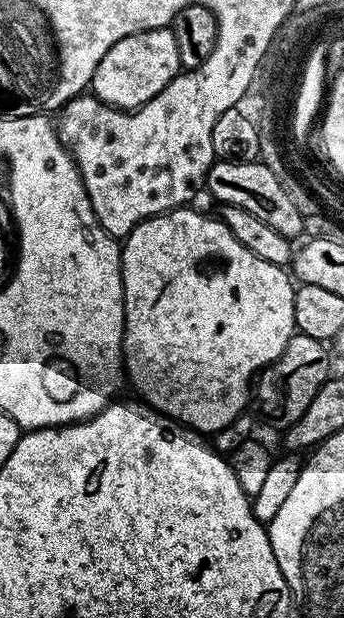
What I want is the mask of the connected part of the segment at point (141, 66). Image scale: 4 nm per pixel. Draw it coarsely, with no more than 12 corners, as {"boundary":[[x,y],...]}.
{"boundary":[[171,28],[110,47],[95,100],[135,111],[181,72]]}

